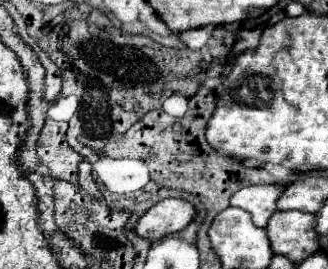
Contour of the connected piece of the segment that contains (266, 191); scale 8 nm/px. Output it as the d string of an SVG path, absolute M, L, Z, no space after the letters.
M260 184L260 186L248 186L242 188L232 196L232 206L240 206L252 214L252 220L256 226L264 228L276 212L276 200L280 198L280 192L284 192L284 186L280 184Z

